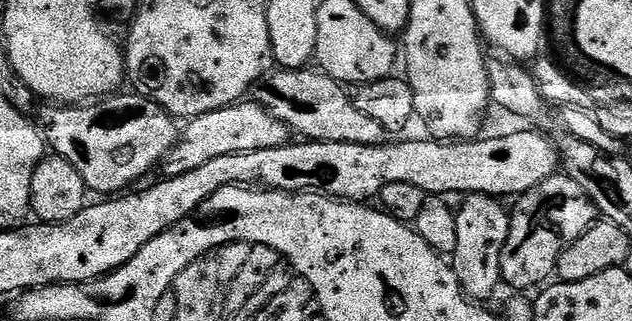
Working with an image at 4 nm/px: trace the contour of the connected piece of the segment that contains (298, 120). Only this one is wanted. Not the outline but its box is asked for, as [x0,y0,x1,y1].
[251,70,387,146]

